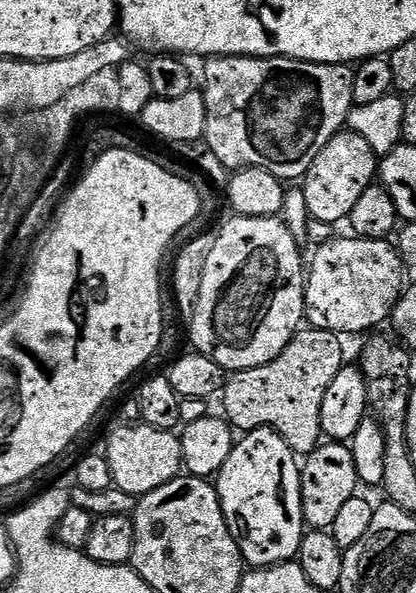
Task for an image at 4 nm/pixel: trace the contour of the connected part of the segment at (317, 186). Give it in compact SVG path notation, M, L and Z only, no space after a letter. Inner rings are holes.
M350 132L334 134L317 152L313 164L301 179L301 189L305 192L305 204L309 208L312 219L336 224L350 219L353 204L361 200L361 192L365 192L377 178L377 155L369 148L366 140Z

